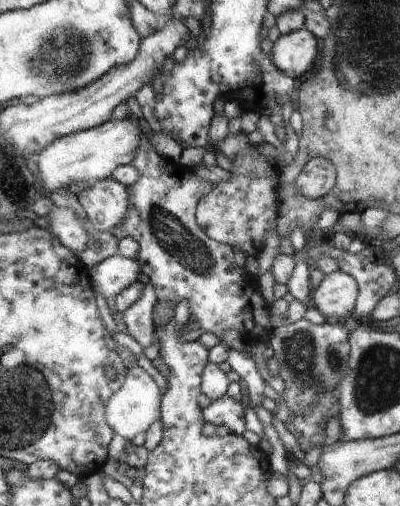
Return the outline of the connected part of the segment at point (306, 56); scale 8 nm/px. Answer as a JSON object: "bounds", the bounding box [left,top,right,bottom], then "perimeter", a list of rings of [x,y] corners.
{"bounds":[271,27,317,79],"perimeter":[[[304,27],[297,31],[280,35],[273,43],[271,59],[287,77],[296,79],[313,67],[317,57],[317,41]]]}

